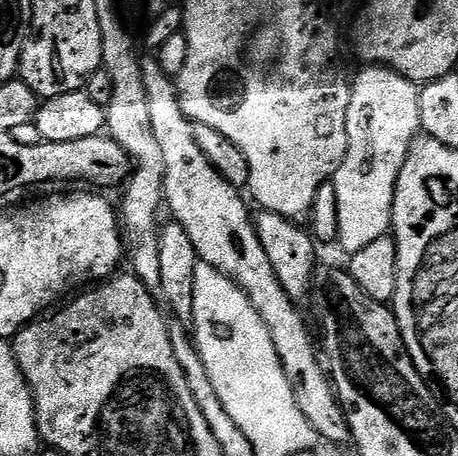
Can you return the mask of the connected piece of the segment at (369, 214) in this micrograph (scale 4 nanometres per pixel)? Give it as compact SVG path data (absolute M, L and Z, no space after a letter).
M368 64L363 68L352 82L350 108L346 112L346 156L331 180L334 192L338 192L336 242L348 256L362 252L374 240L389 237L398 176L422 130L417 83L387 66Z

